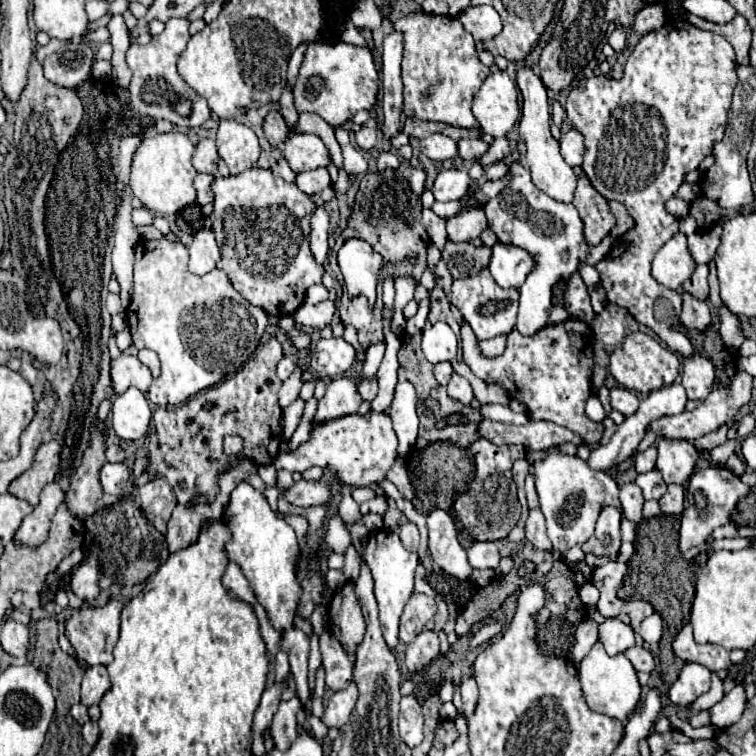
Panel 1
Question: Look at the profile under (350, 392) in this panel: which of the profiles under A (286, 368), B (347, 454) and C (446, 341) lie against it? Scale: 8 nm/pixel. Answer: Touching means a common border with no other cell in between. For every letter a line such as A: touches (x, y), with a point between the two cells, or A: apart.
A: apart
B: touches (334, 419)
C: apart

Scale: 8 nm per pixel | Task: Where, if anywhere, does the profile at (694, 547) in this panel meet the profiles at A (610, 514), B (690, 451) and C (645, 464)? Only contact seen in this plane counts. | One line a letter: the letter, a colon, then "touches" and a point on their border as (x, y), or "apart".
A: apart
B: touches (690, 476)
C: apart

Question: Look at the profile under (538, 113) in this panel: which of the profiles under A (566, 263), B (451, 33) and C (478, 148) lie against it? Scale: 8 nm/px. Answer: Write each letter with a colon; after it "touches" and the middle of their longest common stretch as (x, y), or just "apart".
A: touches (543, 191)
B: apart
C: apart

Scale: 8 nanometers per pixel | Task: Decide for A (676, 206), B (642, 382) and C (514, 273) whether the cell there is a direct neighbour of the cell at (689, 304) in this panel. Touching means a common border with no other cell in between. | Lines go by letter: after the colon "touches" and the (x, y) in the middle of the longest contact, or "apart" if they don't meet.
A: apart
B: apart
C: apart

